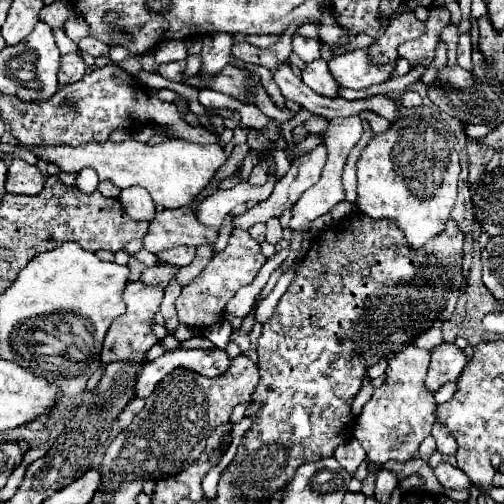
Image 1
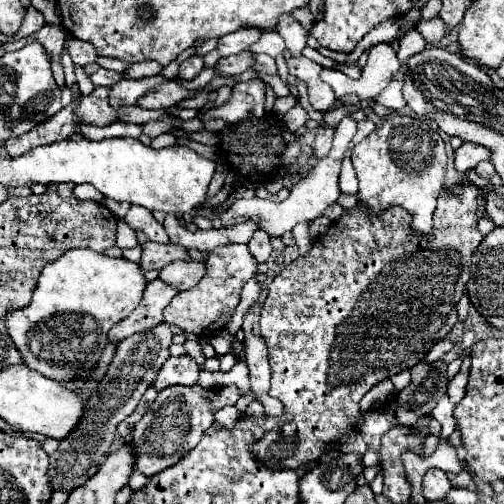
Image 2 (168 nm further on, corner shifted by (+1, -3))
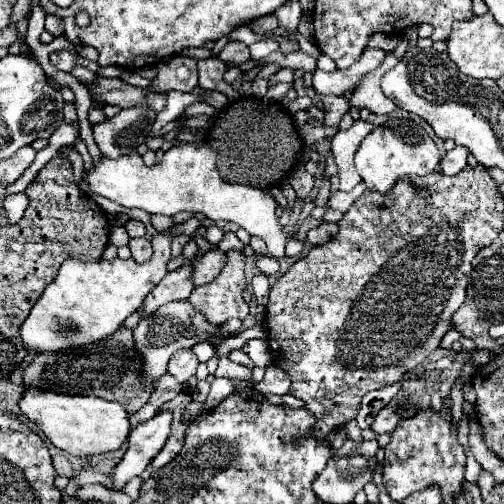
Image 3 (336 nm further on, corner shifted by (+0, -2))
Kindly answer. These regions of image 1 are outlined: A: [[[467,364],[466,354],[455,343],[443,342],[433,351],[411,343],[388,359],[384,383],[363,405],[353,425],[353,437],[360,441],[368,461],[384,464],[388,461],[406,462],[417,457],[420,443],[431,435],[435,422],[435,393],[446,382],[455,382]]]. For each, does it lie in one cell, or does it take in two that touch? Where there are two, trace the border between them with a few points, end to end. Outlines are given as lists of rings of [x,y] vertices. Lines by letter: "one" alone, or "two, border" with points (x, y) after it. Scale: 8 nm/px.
A: two, border (432, 352), (424, 384), (429, 391), (434, 393)

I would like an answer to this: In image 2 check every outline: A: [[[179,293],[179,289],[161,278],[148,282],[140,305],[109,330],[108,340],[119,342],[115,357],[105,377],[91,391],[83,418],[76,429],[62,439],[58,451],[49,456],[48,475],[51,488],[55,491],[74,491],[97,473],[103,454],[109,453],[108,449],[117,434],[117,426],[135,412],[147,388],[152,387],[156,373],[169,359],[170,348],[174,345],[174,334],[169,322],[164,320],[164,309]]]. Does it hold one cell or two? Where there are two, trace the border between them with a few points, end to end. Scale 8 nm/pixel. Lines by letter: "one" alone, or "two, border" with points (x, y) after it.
A: two, border (164, 320), (161, 320), (148, 330), (134, 332), (119, 342)

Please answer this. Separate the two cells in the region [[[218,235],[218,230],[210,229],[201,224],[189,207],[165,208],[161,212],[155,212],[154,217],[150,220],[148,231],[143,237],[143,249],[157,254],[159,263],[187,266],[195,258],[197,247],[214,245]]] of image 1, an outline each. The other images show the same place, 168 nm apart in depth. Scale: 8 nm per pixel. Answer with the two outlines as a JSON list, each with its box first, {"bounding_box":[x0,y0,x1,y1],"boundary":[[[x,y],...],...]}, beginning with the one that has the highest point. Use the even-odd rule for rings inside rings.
[{"bounding_box":[143,207,218,254],"boundary":[[[189,207],[165,208],[150,220],[143,249],[158,254],[177,246],[214,245],[218,235],[218,230],[201,224]]]},{"bounding_box":[158,246,197,266],"boundary":[[[177,246],[158,253],[159,263],[173,266],[187,266],[195,258],[197,247]]]}]

